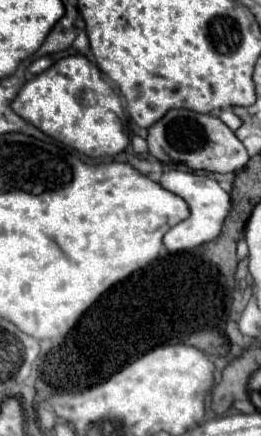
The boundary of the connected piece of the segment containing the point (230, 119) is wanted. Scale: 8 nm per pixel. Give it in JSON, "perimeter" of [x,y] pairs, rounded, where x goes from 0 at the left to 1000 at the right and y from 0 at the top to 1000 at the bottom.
{"perimeter":[[[858,248],[858,252],[843,257],[843,275],[851,275],[881,298],[912,298],[912,294],[927,289],[927,275],[897,261],[889,248]]]}

